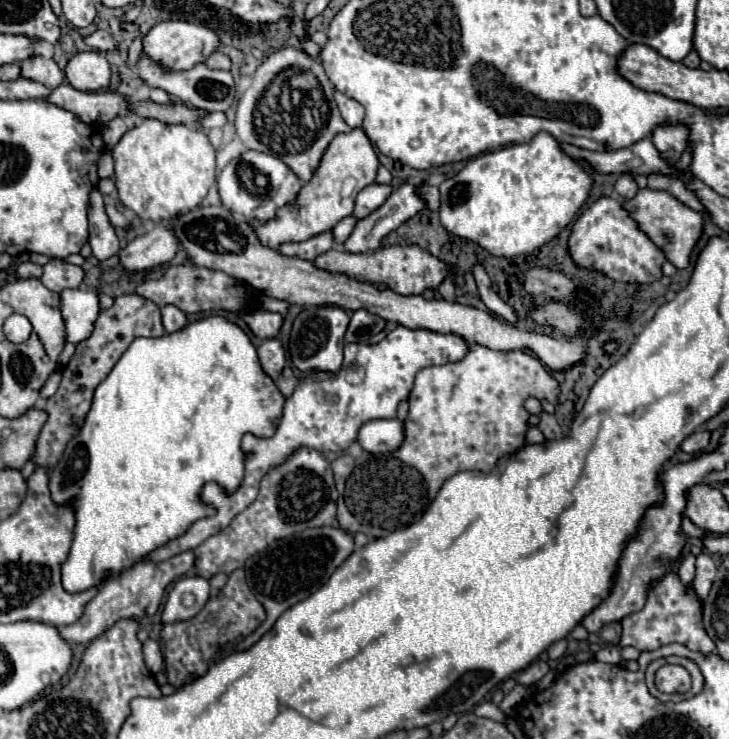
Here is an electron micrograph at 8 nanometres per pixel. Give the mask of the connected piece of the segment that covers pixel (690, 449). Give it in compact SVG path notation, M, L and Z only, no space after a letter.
M699 427L699 429L695 429L687 439L683 439L683 443L681 443L681 451L691 453L691 455L701 453L701 451L709 445L709 437L711 437L711 433L709 433L707 429Z

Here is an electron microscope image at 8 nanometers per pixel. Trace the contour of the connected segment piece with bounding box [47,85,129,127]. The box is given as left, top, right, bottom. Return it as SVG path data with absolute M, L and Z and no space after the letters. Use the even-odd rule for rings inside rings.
M59 85L51 91L47 101L57 107L63 107L65 111L71 111L77 119L83 119L83 123L91 127L99 127L117 115L123 117L129 113L129 99L121 97L119 93L83 93L73 89L71 85Z

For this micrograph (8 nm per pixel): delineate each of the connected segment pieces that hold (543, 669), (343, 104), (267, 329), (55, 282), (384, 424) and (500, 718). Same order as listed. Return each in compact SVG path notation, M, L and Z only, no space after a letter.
M539 659L539 661L531 663L527 669L523 669L523 671L519 673L519 683L521 683L521 685L535 685L547 671L549 671L547 661Z
M339 91L335 93L335 101L337 101L337 105L339 105L339 111L341 111L343 121L345 121L349 127L361 127L363 115L365 115L363 105L357 103L355 99L339 93Z
M253 311L253 313L247 313L243 319L251 327L253 335L257 335L261 339L275 337L283 323L283 317L279 313L271 313L271 311Z
M51 259L43 265L41 283L55 293L61 293L63 289L75 289L81 285L81 267L71 265L65 259Z
M399 419L367 421L359 429L357 441L369 453L391 453L403 443L403 423Z
M483 702L477 705L475 714L479 717L486 717L493 719L497 722L504 723L505 714L499 709L499 707L492 702Z

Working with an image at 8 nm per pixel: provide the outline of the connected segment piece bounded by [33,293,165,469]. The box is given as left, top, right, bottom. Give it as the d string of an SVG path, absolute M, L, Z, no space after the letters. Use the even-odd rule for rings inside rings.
M121 295L115 297L113 305L99 313L99 319L95 321L93 333L83 341L75 345L75 353L71 361L63 367L63 381L53 397L47 399L45 411L49 413L49 419L45 427L41 429L37 451L33 461L41 467L55 467L59 459L63 457L63 451L67 443L79 433L83 419L87 417L87 411L91 409L95 387L107 377L107 373L113 369L113 365L121 359L123 351L131 345L135 337L161 337L163 325L161 325L161 311L155 303L141 295Z

